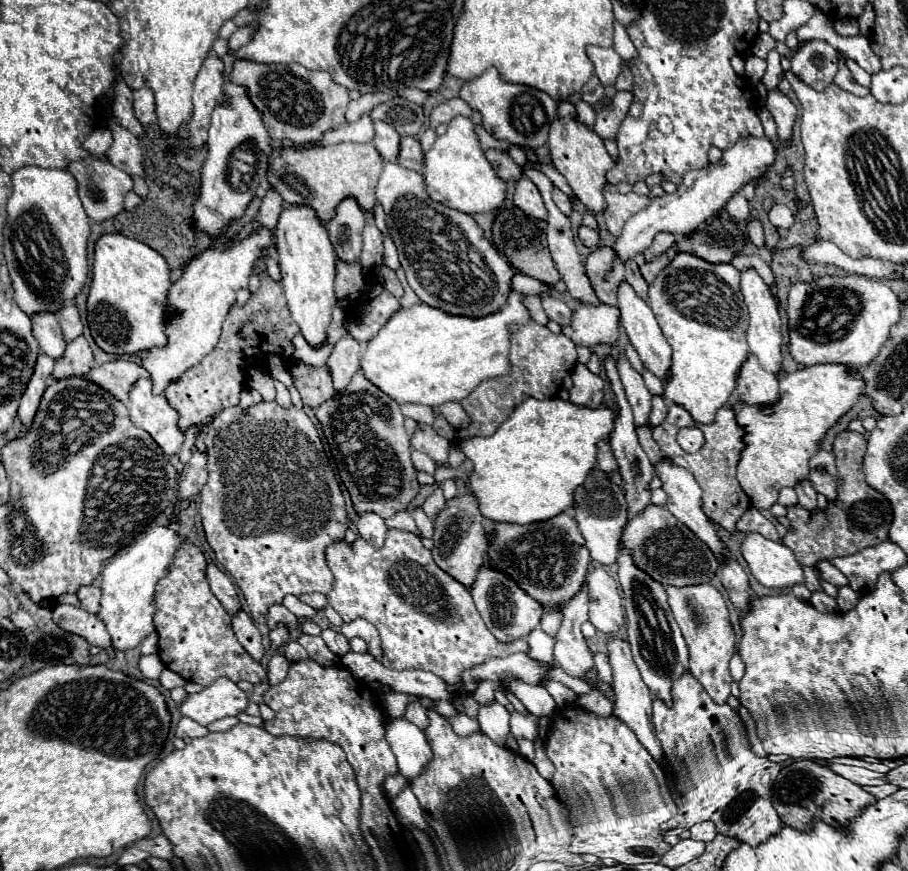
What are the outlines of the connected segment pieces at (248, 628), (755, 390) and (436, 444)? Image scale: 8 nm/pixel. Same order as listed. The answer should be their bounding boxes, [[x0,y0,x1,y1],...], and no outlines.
[[233,610,263,660],[735,356,779,406],[411,424,449,466]]

